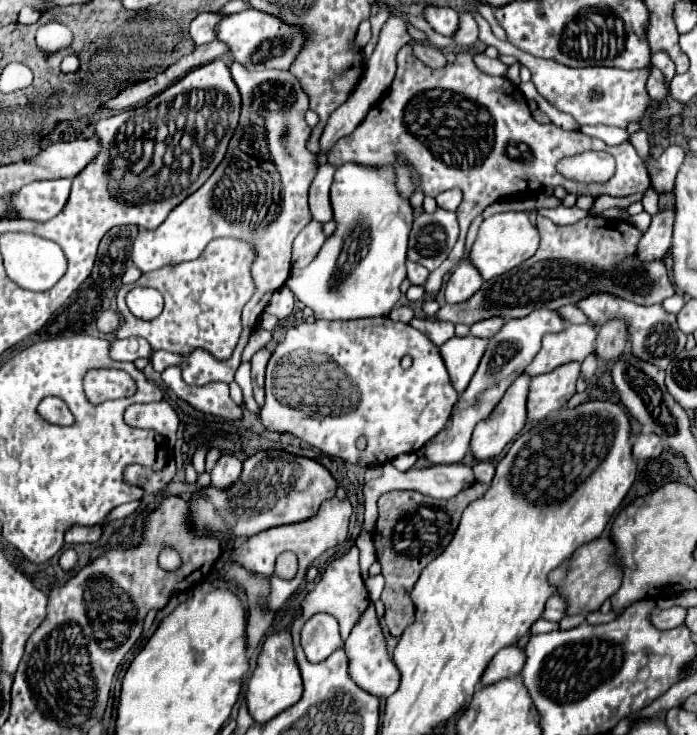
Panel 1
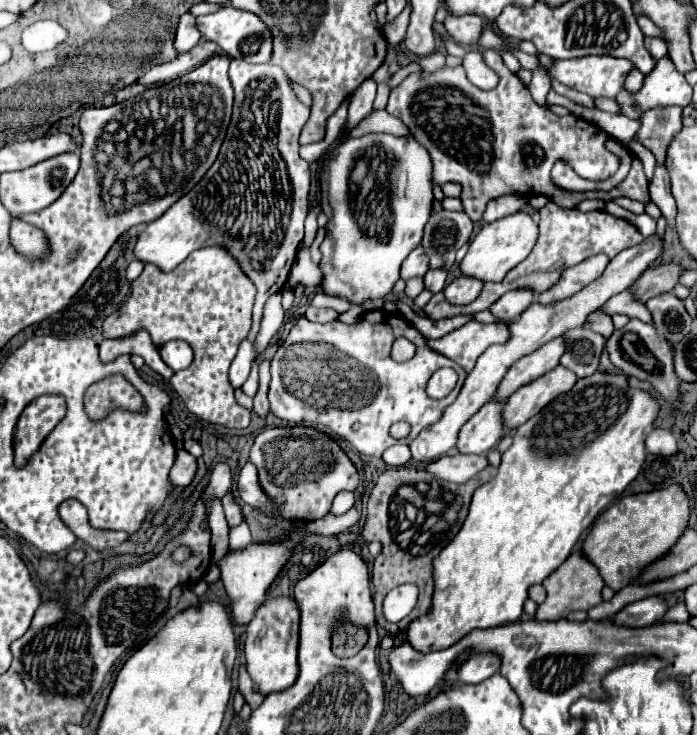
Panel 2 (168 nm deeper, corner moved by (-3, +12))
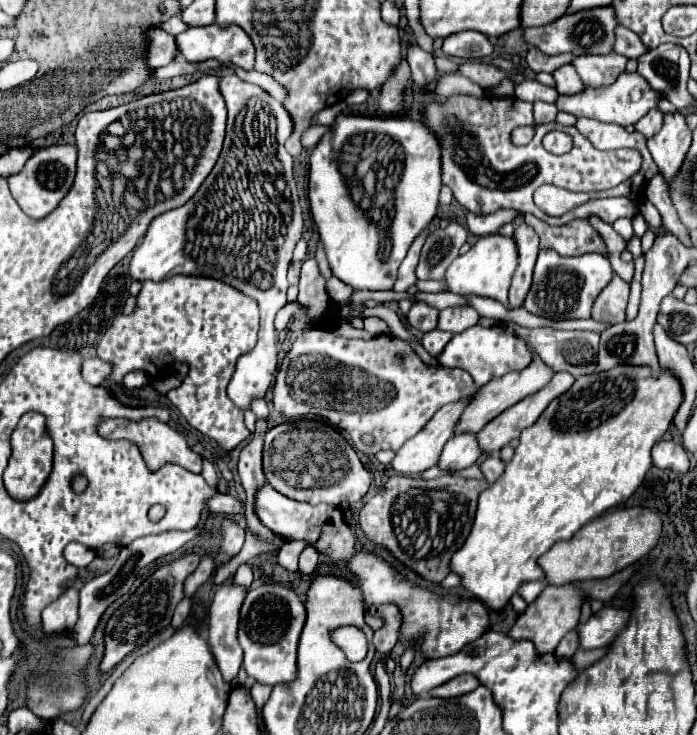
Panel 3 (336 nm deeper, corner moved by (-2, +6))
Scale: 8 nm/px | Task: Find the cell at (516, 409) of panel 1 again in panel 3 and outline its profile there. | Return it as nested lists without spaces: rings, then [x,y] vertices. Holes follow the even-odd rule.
[[[455,434],[445,444],[437,466],[447,468],[447,470],[467,468],[467,466],[473,466],[481,454],[483,450],[477,444],[477,434]]]

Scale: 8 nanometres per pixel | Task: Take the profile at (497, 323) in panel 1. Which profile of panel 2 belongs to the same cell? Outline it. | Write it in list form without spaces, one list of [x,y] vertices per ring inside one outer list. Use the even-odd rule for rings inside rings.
[[[516,288],[512,292],[506,292],[496,304],[492,304],[492,314],[500,320],[514,320],[518,318],[534,300],[534,292],[530,288]]]

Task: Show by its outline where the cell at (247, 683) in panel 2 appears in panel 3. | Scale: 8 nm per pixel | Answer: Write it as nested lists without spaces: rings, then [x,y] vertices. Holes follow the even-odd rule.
[[[255,684],[255,686],[253,686],[251,696],[253,696],[253,702],[255,702],[255,708],[257,708],[257,710],[263,708],[263,704],[265,704],[267,698],[269,698],[269,694],[271,694],[271,686],[263,686],[263,684]]]

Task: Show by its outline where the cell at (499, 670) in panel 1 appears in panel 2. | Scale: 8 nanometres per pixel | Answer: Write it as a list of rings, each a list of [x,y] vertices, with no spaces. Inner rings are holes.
[[[474,654],[470,656],[456,672],[456,678],[462,684],[478,684],[498,672],[498,660],[492,654]]]

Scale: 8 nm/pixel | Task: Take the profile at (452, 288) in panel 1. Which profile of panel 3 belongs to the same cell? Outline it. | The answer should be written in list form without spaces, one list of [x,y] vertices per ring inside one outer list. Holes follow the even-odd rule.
[[[455,306],[455,308],[445,308],[439,312],[437,328],[459,334],[459,332],[475,326],[477,320],[479,320],[479,314],[473,306]]]

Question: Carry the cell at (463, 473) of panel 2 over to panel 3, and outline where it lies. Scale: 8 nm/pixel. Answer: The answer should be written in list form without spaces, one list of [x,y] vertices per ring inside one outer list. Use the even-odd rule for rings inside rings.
[[[491,454],[491,456],[487,456],[485,460],[481,460],[479,468],[481,468],[481,472],[483,472],[485,480],[487,480],[489,484],[493,484],[493,482],[501,476],[501,472],[503,472],[505,464],[501,462],[501,458],[499,458],[497,454]]]

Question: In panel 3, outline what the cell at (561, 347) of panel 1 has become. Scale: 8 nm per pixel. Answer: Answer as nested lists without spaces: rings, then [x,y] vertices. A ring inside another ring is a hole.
[[[539,356],[533,358],[533,362],[525,368],[525,370],[519,370],[519,372],[509,372],[505,376],[499,376],[499,378],[493,378],[489,384],[485,384],[477,394],[475,394],[475,400],[465,408],[463,416],[459,418],[457,426],[455,426],[455,434],[461,434],[461,432],[473,432],[477,434],[487,422],[491,422],[495,416],[499,416],[501,412],[505,412],[507,408],[511,408],[513,404],[517,404],[519,400],[523,400],[525,396],[529,394],[535,394],[537,390],[541,390],[551,378],[553,378],[553,370],[549,366],[543,366],[543,362],[539,362]]]

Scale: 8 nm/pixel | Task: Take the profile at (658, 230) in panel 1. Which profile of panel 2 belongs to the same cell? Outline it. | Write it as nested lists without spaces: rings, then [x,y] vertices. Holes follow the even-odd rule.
[[[646,240],[638,246],[632,246],[624,252],[620,252],[618,256],[614,256],[610,260],[610,264],[606,266],[604,274],[594,280],[592,284],[588,284],[584,290],[580,290],[576,296],[568,298],[568,300],[562,300],[562,302],[556,302],[556,304],[530,304],[516,320],[512,320],[510,324],[510,340],[506,344],[496,344],[496,346],[490,346],[476,362],[476,368],[468,374],[458,398],[444,408],[444,414],[438,422],[434,422],[432,426],[424,428],[412,442],[410,442],[410,450],[412,450],[412,460],[416,462],[432,462],[434,458],[440,458],[444,454],[448,454],[454,446],[456,446],[456,436],[460,432],[460,428],[464,426],[464,422],[474,416],[496,392],[500,380],[504,378],[506,370],[516,362],[520,360],[522,356],[538,350],[542,344],[554,340],[556,336],[564,334],[568,328],[576,328],[576,326],[582,326],[588,318],[590,312],[594,312],[596,308],[600,308],[602,304],[606,304],[606,300],[610,296],[614,296],[616,292],[622,292],[626,290],[628,286],[632,286],[640,274],[648,268],[648,264],[656,258],[656,242],[654,240]]]

